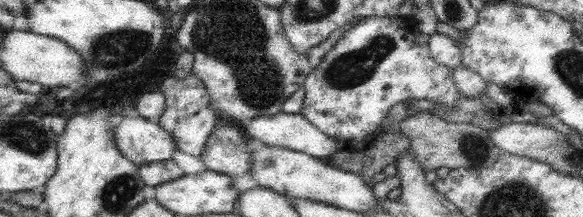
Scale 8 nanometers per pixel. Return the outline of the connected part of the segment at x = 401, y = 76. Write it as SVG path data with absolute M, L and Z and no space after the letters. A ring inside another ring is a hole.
M358 18L354 26L348 26L340 40L324 54L322 62L310 70L310 74L302 82L304 102L300 116L304 116L312 126L316 126L322 134L336 140L338 150L346 150L350 142L364 140L370 136L386 118L386 114L400 102L406 100L422 100L434 102L444 108L452 108L458 100L458 88L454 86L452 70L434 62L428 50L428 36L424 36L416 22L410 18Z

